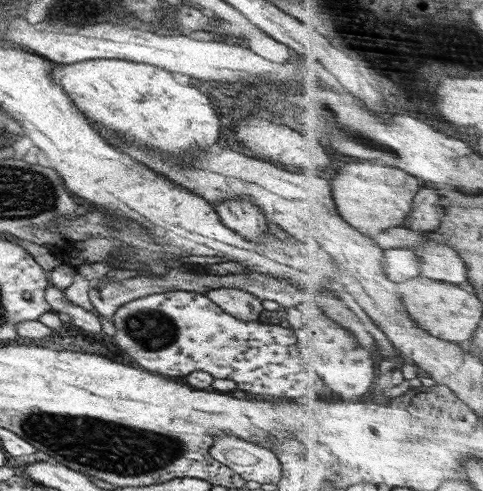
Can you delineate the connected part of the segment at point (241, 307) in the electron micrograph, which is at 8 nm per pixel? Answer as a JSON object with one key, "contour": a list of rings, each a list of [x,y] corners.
{"contour":[[[235,287],[209,289],[203,294],[225,313],[243,321],[256,321],[263,311],[260,299]]]}

